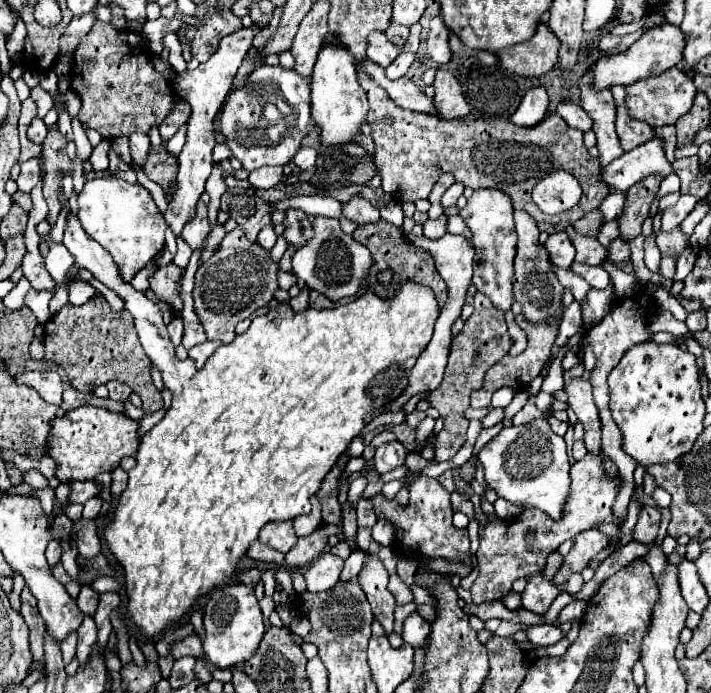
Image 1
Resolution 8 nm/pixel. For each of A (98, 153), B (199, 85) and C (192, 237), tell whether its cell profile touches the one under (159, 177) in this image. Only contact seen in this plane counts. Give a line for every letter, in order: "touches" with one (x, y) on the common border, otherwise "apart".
A: apart
B: touches (178, 167)
C: apart

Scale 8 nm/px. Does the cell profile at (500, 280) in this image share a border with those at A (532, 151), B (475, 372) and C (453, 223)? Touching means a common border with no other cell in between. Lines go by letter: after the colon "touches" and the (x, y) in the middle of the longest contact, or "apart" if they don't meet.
A: touches (498, 189)
B: touches (491, 301)
C: touches (467, 226)

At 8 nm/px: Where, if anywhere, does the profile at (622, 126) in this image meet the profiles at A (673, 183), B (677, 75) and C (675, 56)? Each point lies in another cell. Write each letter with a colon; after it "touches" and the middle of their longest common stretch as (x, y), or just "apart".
A: apart
B: touches (630, 113)
C: touches (619, 84)

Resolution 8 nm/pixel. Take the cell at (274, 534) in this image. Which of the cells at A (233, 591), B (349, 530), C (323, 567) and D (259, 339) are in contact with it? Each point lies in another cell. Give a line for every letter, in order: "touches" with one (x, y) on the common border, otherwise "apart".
A: apart
B: apart
C: apart
D: touches (272, 521)

